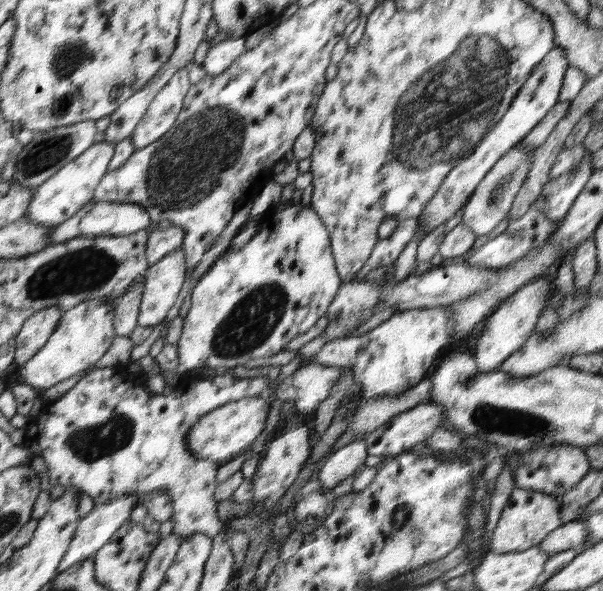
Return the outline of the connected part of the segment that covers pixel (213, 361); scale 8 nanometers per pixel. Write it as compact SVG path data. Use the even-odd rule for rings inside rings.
M302 204L271 211L262 218L258 232L244 247L238 251L228 249L192 285L191 308L175 344L181 375L199 367L234 368L251 358L274 358L274 354L282 354L294 338L302 338L302 334L310 334L318 326L318 319L328 312L342 284L332 250L332 236L317 211Z

